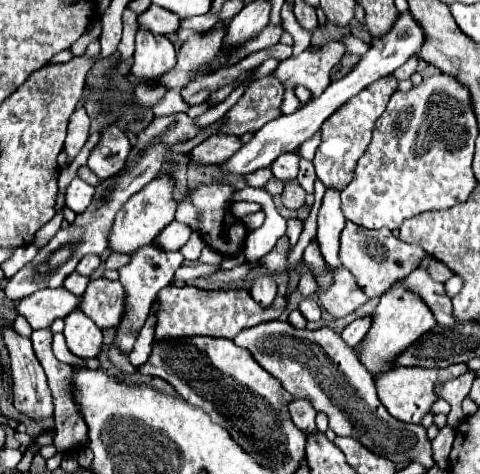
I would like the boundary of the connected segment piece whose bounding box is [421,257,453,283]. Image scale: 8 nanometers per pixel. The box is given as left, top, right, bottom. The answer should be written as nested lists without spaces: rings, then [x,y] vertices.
[[[425,257],[425,259],[421,261],[421,265],[427,265],[429,275],[435,277],[437,281],[441,281],[441,283],[445,283],[445,281],[453,275],[453,273],[447,269],[447,265],[443,265],[443,263],[439,263],[439,261],[431,261],[429,257]]]

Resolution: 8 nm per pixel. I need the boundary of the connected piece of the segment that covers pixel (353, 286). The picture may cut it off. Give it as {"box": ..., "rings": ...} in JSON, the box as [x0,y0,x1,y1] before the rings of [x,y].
{"box":[317,269,369,317],"rings":[[[337,269],[337,271],[333,271],[333,275],[335,275],[333,285],[325,293],[317,293],[319,303],[333,317],[345,317],[369,301],[369,297],[359,289],[351,271]]]}

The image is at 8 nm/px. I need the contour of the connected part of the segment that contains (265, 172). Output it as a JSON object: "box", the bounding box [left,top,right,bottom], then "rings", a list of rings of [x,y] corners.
{"box":[245,168,274,187],"rings":[[[270,168],[259,169],[245,175],[245,183],[250,187],[263,187],[270,179],[274,178]]]}

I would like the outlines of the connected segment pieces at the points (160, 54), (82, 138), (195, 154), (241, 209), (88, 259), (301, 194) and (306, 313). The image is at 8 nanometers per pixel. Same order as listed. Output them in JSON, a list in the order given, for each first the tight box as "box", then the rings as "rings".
[{"box":[131,25,177,109],"rings":[[[139,25],[133,59],[135,63],[131,67],[131,73],[139,79],[139,85],[135,87],[135,97],[143,109],[149,109],[167,91],[155,85],[155,79],[175,67],[177,55],[173,43],[165,35],[153,35],[149,29]]]},{"box":[65,107,89,149],"rings":[[[79,107],[67,125],[67,141],[65,143],[71,149],[81,149],[85,145],[87,137],[89,137],[89,117],[87,117],[85,109]]]},{"box":[189,135,241,165],"rings":[[[213,135],[193,147],[189,151],[189,157],[197,165],[211,165],[211,163],[223,163],[229,159],[237,149],[241,147],[241,141],[233,135]]]},{"box":[231,202,262,220],"rings":[[[235,202],[231,211],[235,218],[242,220],[246,215],[262,209],[261,205],[254,202]]]},{"box":[77,255,101,275],"rings":[[[85,255],[77,265],[77,273],[79,275],[93,275],[99,265],[101,265],[101,257],[99,255]]]},{"box":[281,181,305,209],"rings":[[[297,181],[285,183],[285,189],[281,193],[281,201],[287,209],[301,209],[305,205],[305,191]]]},{"box":[299,299,321,321],"rings":[[[303,299],[299,305],[299,311],[307,321],[319,321],[321,319],[321,309],[313,299]]]}]

